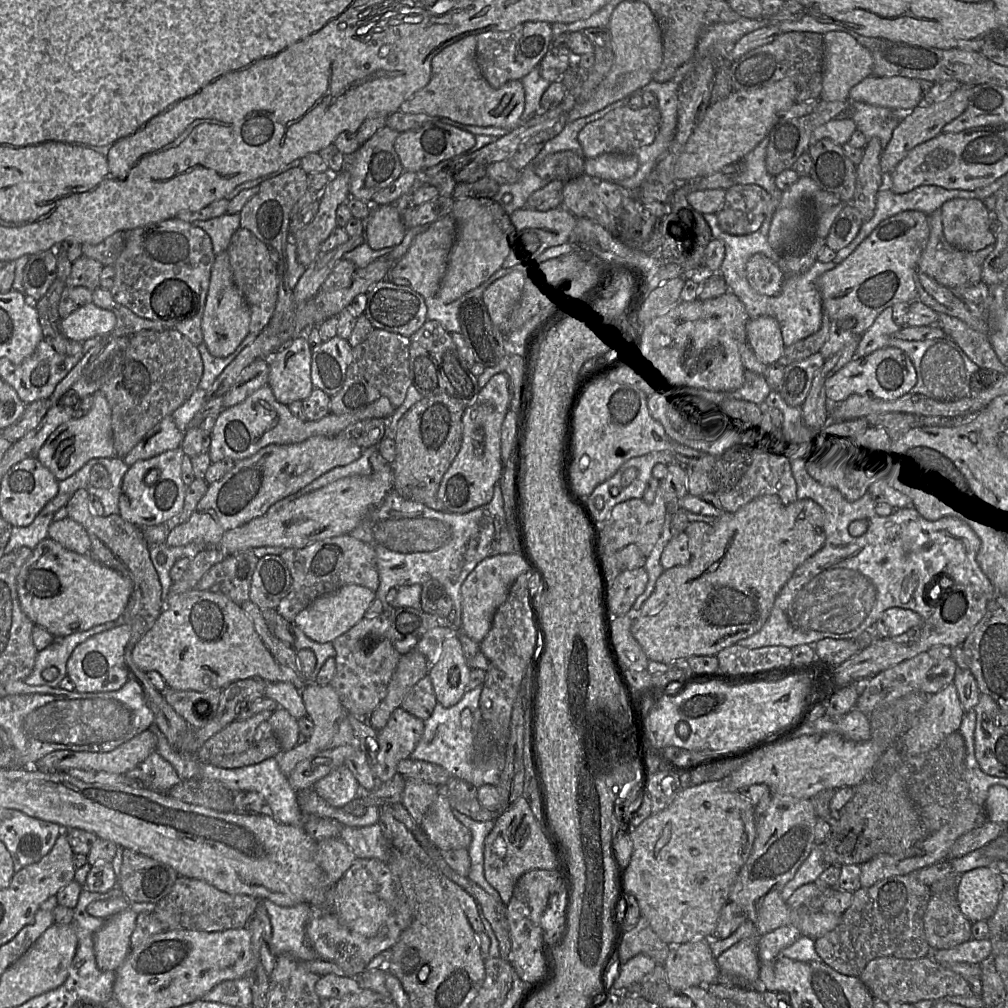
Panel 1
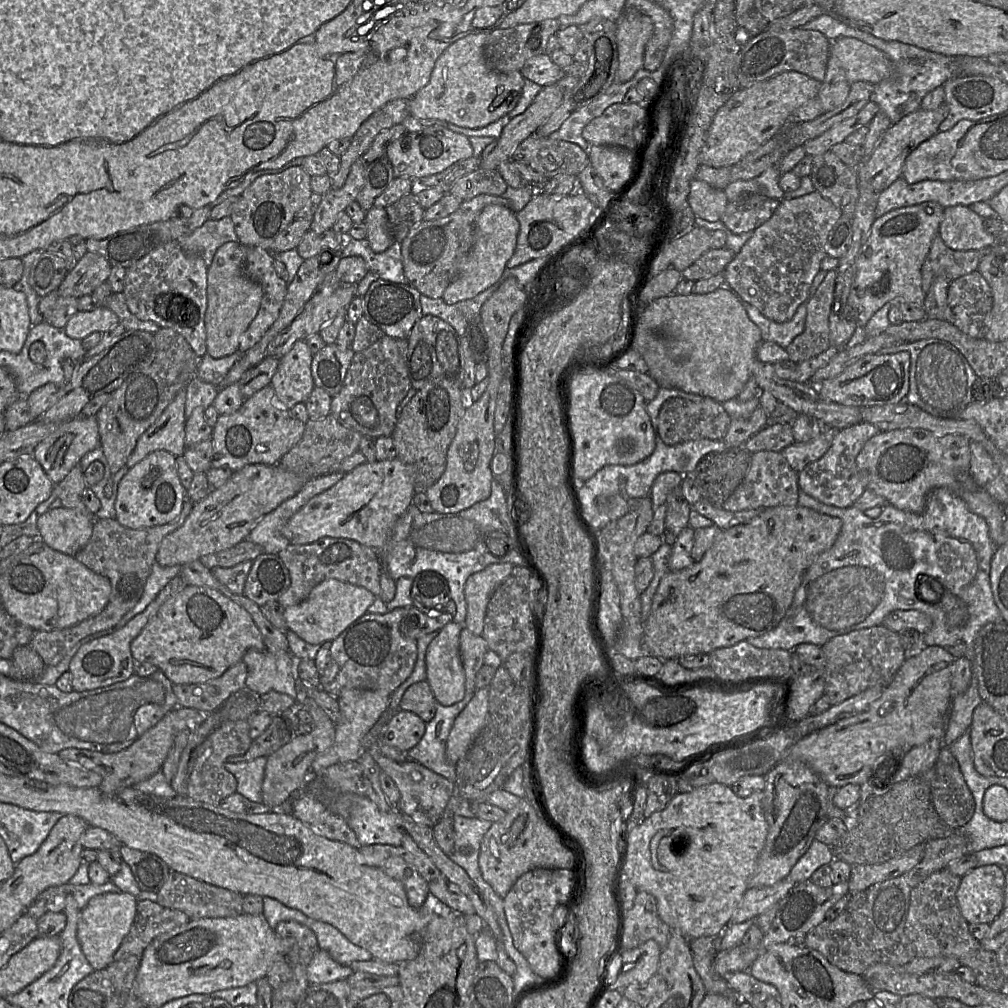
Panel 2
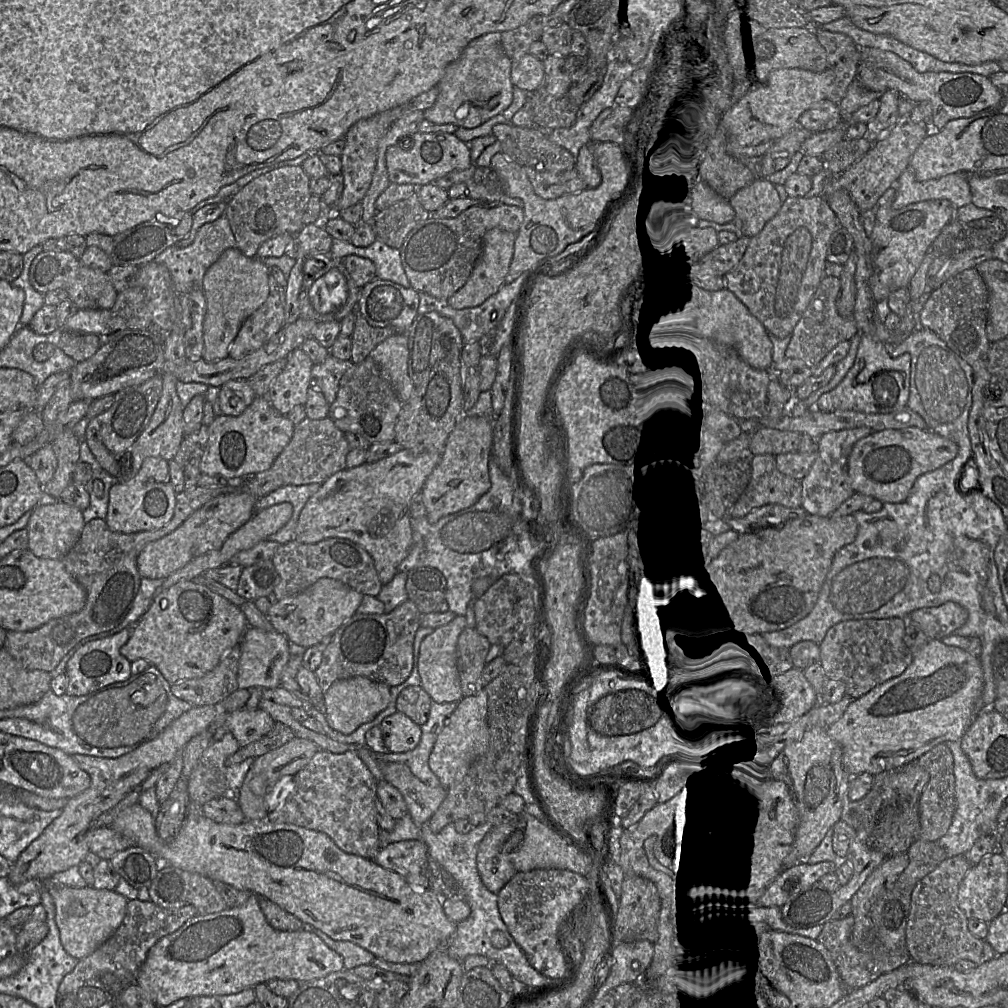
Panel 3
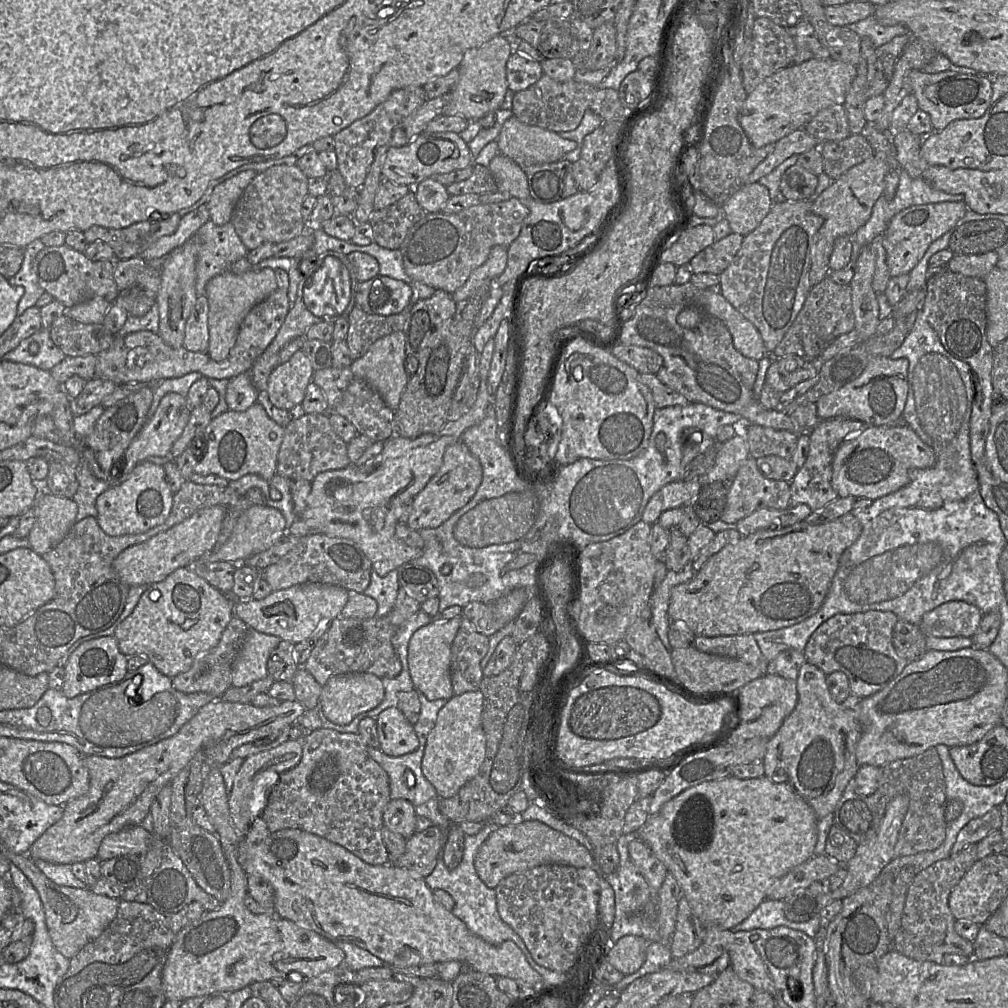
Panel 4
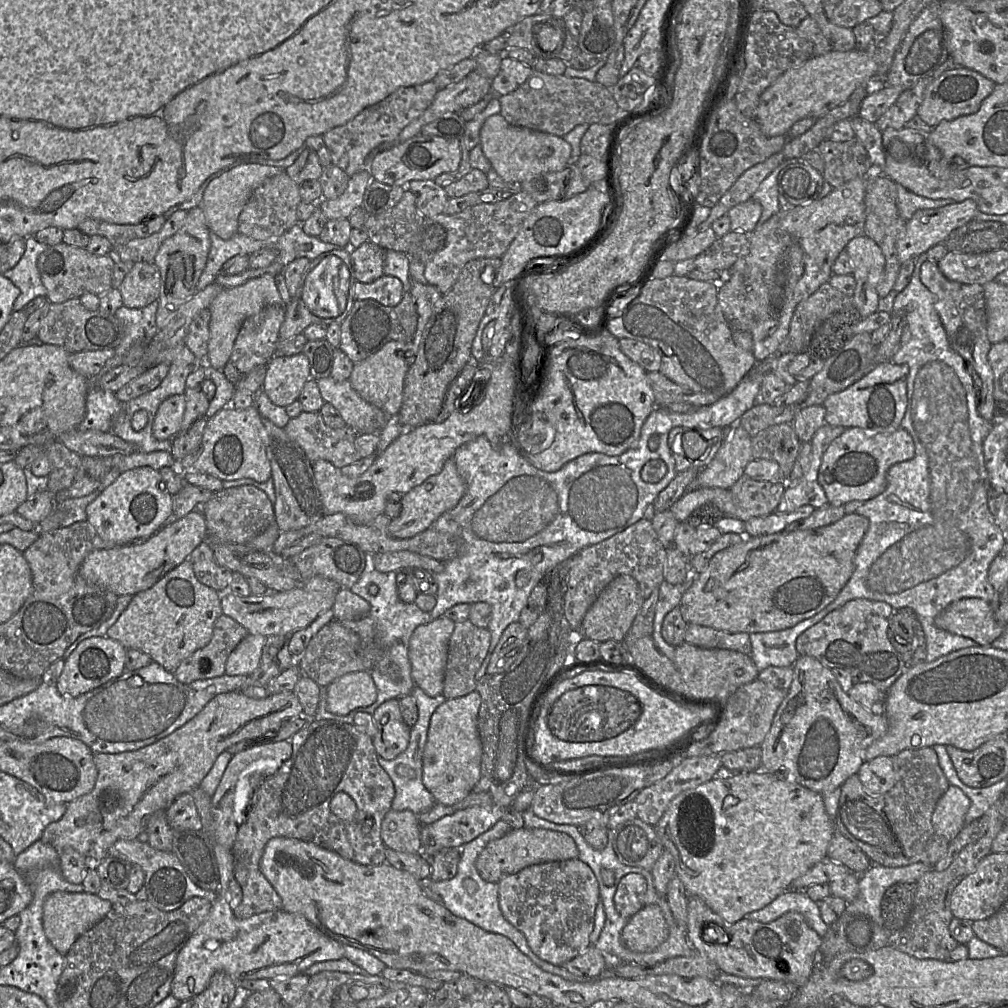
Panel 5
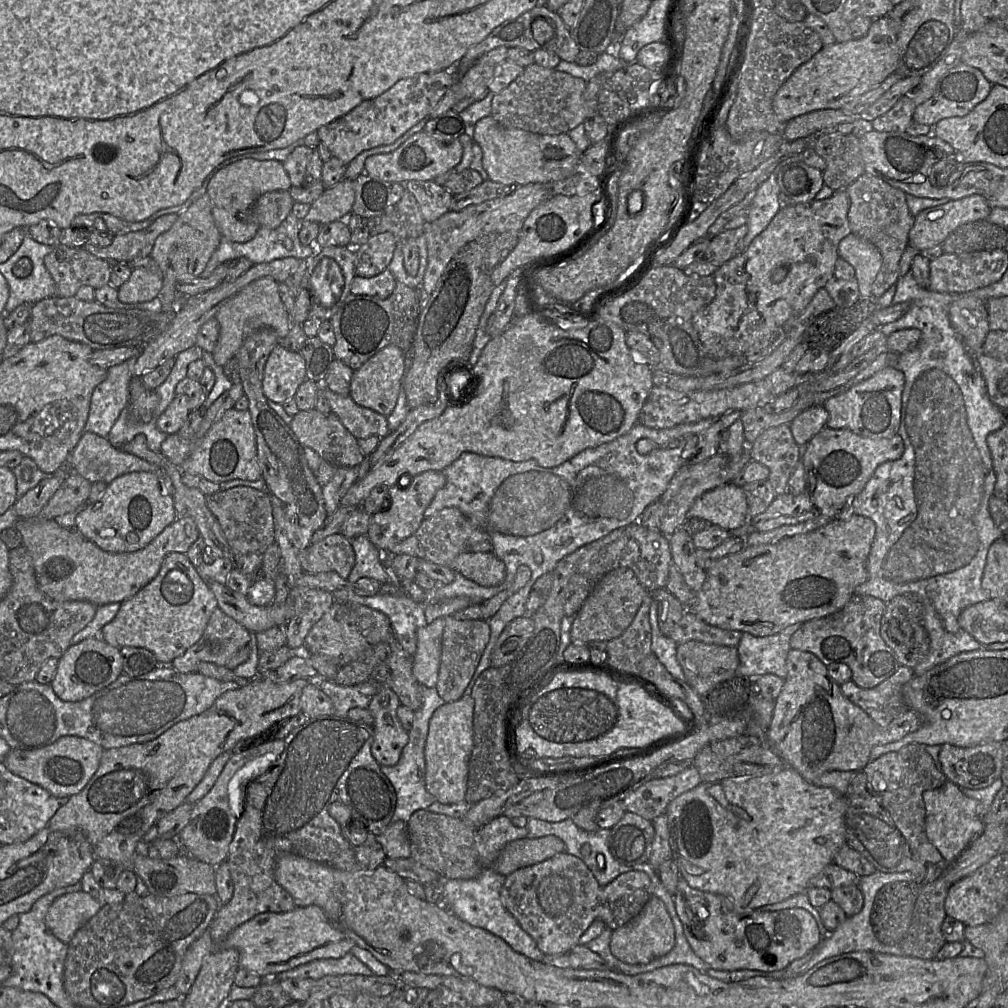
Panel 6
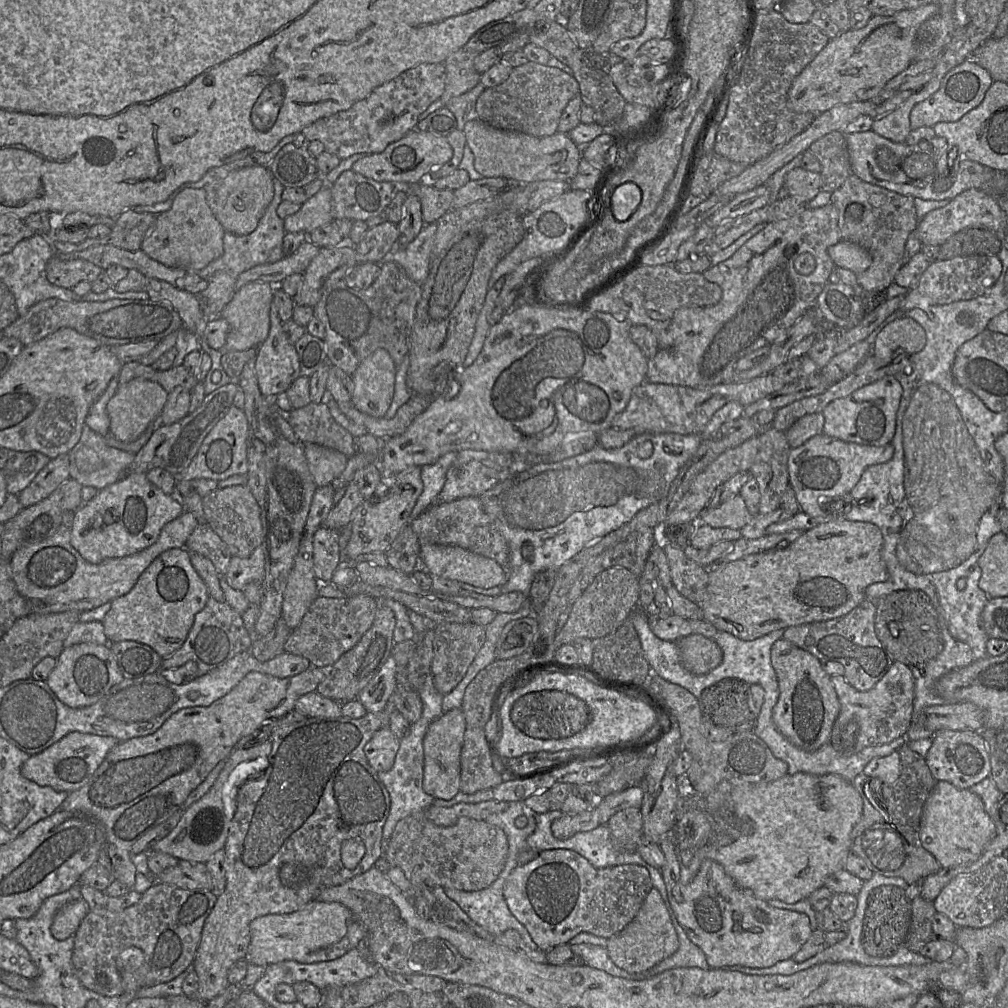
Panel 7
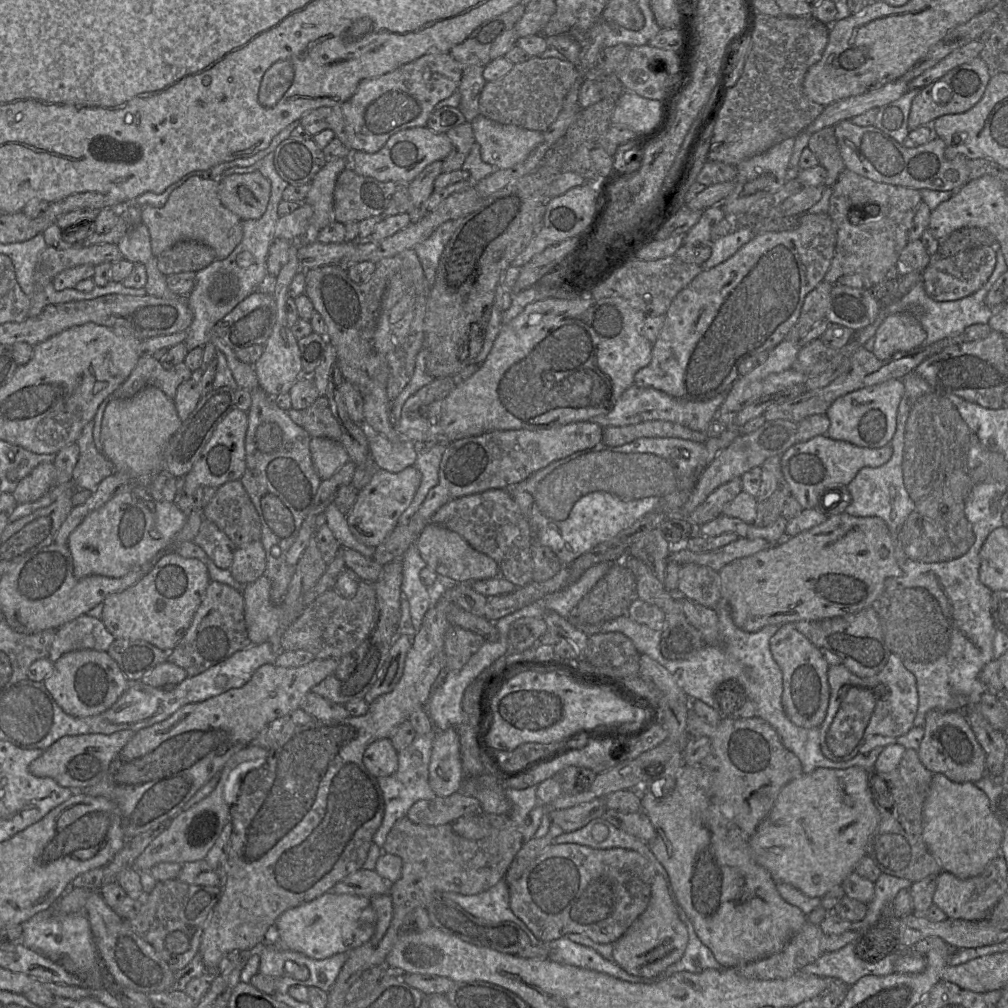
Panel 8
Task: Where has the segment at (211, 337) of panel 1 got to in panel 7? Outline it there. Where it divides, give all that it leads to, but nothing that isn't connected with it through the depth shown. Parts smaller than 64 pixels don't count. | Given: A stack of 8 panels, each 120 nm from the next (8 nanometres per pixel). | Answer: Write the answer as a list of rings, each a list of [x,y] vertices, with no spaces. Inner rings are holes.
[[[252,282],[235,293],[220,314],[230,326],[226,343],[222,349],[219,349],[222,353],[258,349],[266,341],[270,333],[270,311],[275,291],[276,286],[269,282]]]

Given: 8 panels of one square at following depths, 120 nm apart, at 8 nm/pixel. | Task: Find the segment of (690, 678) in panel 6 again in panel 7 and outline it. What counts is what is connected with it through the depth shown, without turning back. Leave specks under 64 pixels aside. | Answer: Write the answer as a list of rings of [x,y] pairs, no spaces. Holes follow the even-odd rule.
[[[690,634],[677,641],[683,667],[694,675],[705,675],[719,666],[723,652],[714,639]]]

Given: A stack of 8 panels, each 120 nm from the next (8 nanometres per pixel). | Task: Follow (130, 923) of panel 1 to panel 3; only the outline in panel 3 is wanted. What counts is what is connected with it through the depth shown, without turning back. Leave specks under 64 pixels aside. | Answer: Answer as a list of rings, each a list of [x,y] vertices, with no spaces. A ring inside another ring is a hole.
[[[43,880],[43,888],[50,894],[55,907],[55,923],[61,945],[73,958],[81,960],[106,942],[122,923],[128,899],[115,890],[95,889],[90,885],[74,888]]]

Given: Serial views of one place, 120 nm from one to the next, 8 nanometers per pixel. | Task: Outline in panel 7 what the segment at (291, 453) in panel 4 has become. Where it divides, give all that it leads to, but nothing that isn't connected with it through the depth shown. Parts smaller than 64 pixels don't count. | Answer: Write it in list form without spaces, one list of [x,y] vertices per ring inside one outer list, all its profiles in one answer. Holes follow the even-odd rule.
[[[311,402],[305,407],[293,408],[289,423],[303,444],[333,449],[348,458],[358,452],[356,438],[334,420],[326,402]]]

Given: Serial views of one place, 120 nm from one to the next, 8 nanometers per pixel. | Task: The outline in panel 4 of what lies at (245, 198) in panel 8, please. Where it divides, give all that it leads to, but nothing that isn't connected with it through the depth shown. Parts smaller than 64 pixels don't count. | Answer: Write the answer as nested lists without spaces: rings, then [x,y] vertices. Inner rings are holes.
[[[252,169],[243,170],[218,184],[206,204],[210,221],[219,226],[229,223],[237,201],[256,175],[256,171]]]

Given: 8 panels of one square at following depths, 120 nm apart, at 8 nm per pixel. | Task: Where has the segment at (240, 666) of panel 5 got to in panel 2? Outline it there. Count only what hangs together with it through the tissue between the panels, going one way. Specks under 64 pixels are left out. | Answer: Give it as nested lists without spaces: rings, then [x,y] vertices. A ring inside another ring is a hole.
[[[247,650],[242,662],[247,668],[245,689],[257,696],[274,691],[301,701],[298,679],[295,675],[296,660],[290,651]]]

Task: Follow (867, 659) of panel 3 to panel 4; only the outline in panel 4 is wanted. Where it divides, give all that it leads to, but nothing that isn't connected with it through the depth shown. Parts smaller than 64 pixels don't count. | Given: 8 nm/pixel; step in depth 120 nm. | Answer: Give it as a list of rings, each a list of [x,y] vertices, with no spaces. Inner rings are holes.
[[[891,611],[835,614],[810,636],[803,651],[806,661],[827,676],[833,672],[844,673],[849,680],[853,701],[872,696],[894,681],[909,663],[898,655],[892,643],[893,630],[898,620]]]

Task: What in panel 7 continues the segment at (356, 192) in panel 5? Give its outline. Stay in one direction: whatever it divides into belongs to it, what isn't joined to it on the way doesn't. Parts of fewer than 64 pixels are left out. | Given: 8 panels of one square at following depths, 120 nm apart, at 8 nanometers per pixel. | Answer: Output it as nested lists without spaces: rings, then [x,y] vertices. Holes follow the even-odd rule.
[[[324,186],[313,197],[302,204],[294,215],[284,219],[286,233],[304,232],[310,234],[315,229],[333,222],[334,210],[330,186]]]

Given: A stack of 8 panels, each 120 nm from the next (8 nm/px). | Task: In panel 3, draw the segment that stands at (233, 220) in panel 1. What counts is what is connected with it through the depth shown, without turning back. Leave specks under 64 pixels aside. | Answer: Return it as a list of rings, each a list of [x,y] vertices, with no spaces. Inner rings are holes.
[[[221,215],[218,219],[201,226],[190,245],[183,248],[176,245],[170,246],[153,261],[167,267],[178,293],[189,293],[192,289],[202,288],[202,281],[209,267],[217,261],[223,251],[236,246],[228,218]]]

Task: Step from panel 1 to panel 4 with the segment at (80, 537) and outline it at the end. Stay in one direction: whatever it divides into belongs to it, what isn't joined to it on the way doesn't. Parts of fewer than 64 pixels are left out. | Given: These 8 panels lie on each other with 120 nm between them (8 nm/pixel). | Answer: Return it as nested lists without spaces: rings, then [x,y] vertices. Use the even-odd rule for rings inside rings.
[[[51,494],[38,498],[33,511],[36,520],[28,540],[31,550],[42,556],[62,541],[76,523],[78,506],[69,498]]]

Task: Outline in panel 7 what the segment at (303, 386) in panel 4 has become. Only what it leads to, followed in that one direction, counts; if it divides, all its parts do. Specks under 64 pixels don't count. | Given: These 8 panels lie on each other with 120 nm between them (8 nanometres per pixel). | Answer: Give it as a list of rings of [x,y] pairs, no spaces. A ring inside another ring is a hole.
[[[271,306],[270,320],[269,336],[258,347],[256,374],[262,394],[275,403],[276,397],[286,393],[292,383],[302,375],[295,344],[289,341],[283,330],[283,322],[275,306]]]

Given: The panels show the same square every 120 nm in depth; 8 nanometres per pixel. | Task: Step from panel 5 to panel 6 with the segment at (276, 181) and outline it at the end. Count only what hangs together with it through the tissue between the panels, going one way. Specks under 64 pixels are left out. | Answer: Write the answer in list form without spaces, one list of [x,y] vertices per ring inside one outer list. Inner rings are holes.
[[[289,190],[267,192],[258,197],[249,212],[239,213],[239,218],[274,229],[291,213],[294,202]]]

